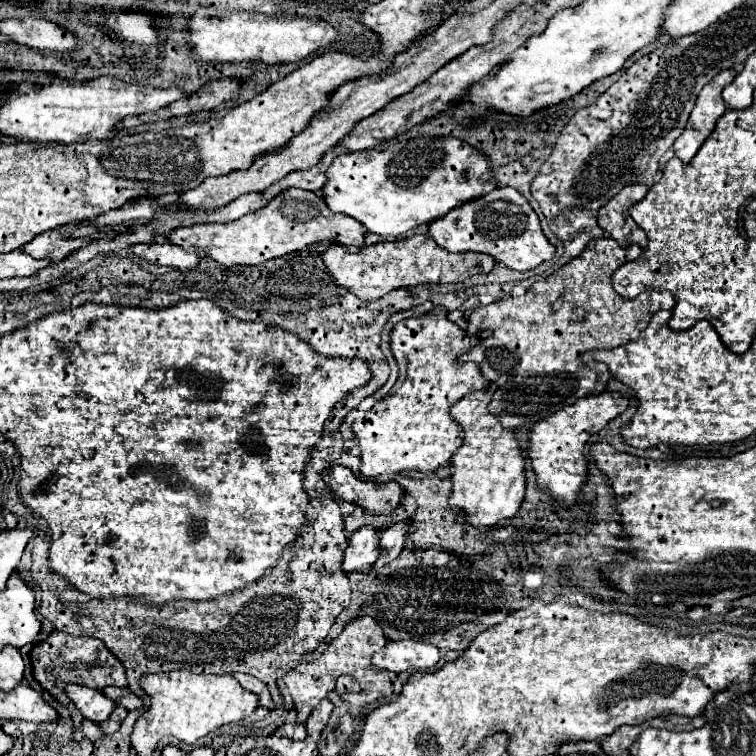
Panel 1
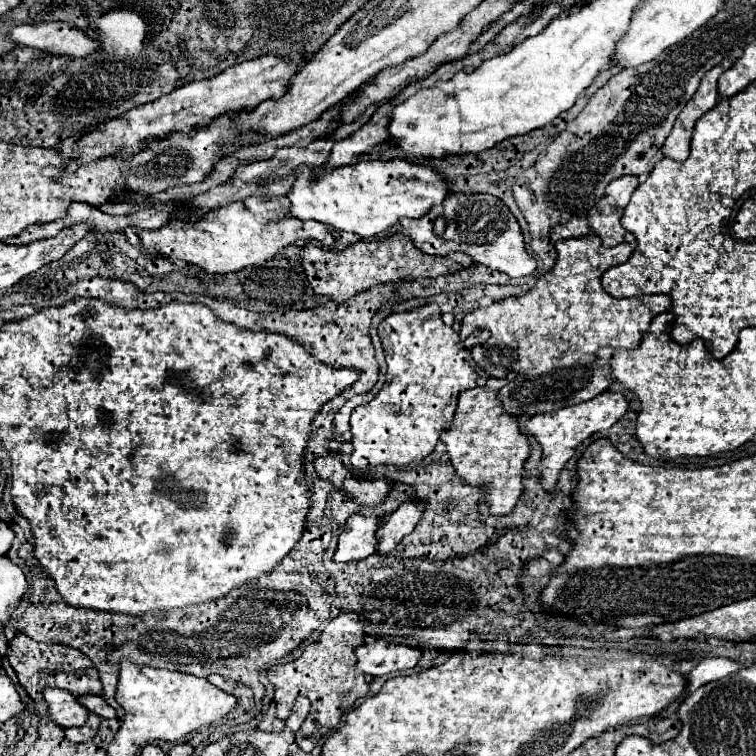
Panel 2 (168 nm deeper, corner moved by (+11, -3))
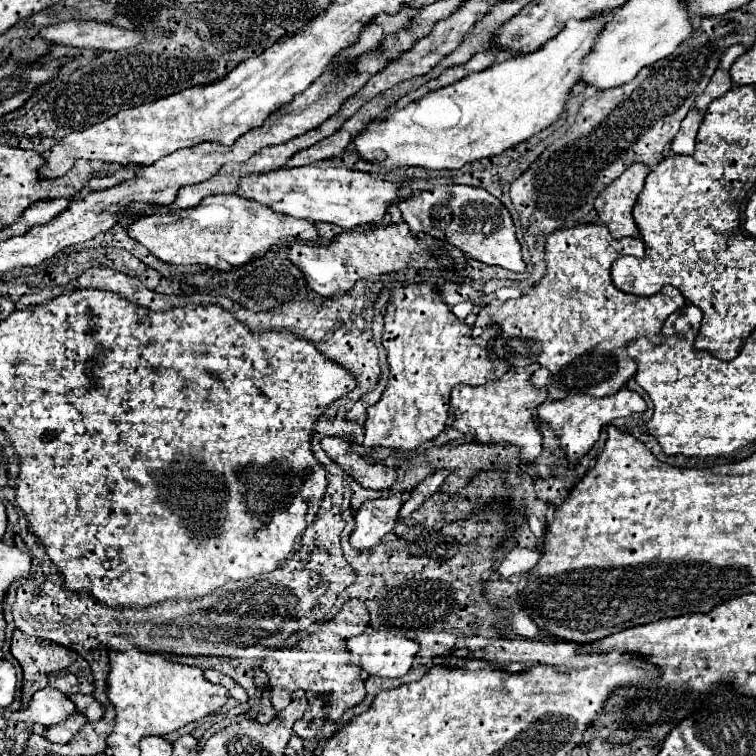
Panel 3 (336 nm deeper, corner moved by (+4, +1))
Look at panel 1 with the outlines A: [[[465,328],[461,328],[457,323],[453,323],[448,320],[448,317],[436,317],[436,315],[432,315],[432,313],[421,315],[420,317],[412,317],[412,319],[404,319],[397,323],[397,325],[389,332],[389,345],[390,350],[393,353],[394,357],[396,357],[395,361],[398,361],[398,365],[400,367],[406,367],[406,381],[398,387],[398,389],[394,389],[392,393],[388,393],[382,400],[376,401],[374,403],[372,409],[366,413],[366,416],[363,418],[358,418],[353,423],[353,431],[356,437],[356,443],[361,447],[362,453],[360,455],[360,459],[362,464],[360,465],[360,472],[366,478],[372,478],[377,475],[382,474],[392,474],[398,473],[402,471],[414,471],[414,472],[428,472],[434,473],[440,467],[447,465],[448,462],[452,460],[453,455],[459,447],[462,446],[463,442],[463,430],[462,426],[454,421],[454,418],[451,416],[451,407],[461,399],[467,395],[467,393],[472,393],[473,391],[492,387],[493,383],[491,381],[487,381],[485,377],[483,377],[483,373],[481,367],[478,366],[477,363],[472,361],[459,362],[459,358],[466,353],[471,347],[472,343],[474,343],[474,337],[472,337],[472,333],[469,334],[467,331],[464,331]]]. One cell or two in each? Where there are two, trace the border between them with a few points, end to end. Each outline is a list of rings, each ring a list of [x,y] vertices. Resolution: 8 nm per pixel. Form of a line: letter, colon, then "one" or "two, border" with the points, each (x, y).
A: one

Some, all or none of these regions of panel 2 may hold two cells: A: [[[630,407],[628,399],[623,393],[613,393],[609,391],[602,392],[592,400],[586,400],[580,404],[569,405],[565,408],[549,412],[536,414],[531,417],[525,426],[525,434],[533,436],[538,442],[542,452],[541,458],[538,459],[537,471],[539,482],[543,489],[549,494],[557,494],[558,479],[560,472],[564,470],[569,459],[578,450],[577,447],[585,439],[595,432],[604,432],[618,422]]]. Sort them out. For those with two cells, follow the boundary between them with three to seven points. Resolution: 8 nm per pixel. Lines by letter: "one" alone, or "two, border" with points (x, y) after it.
A: one

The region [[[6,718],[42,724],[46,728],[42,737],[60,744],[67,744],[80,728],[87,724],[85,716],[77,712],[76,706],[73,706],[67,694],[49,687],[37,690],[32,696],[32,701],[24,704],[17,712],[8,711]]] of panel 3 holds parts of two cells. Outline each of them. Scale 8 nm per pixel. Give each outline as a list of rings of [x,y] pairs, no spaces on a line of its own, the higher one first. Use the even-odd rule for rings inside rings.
[[[47,687],[47,689],[37,690],[32,696],[32,701],[24,704],[17,712],[8,711],[6,718],[30,724],[42,724],[47,728],[64,722],[76,711],[76,706],[73,706],[67,694]]]
[[[76,711],[68,719],[65,719],[64,722],[47,727],[42,737],[50,740],[52,743],[67,744],[84,724],[87,724],[85,716]]]

